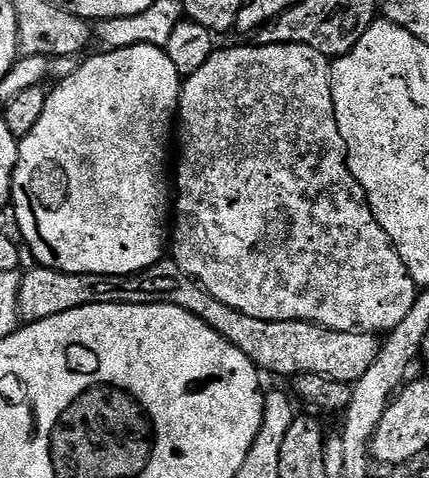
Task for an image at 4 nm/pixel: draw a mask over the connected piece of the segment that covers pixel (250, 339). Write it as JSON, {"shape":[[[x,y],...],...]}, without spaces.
{"shape":[[[161,261],[155,267],[139,271],[133,275],[83,275],[82,273],[66,273],[55,271],[49,267],[33,266],[33,271],[23,272],[20,288],[18,289],[18,305],[20,318],[24,321],[35,321],[46,317],[58,317],[58,313],[70,313],[70,309],[78,309],[86,305],[178,305],[186,309],[186,313],[194,313],[206,325],[210,325],[230,345],[242,349],[246,357],[259,367],[261,372],[273,371],[276,375],[295,377],[306,373],[318,373],[318,377],[330,377],[343,383],[357,383],[364,376],[366,369],[374,365],[380,353],[381,340],[375,334],[367,331],[332,331],[328,327],[319,327],[317,323],[306,321],[262,321],[254,317],[246,317],[246,313],[238,313],[238,309],[230,309],[230,305],[222,305],[218,297],[211,295],[206,288],[195,279],[191,279],[175,261]]]}

